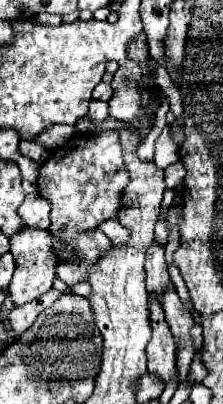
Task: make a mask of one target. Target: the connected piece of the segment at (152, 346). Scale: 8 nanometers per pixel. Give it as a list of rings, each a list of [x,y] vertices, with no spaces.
[[[148,297],[148,311],[150,311],[148,319],[152,327],[152,339],[146,345],[148,371],[156,373],[158,377],[164,377],[164,381],[170,381],[170,377],[176,373],[174,337],[164,319],[160,301],[156,301],[154,297]]]

